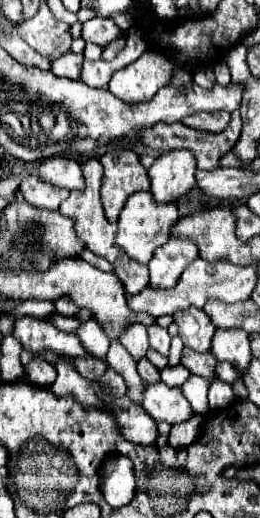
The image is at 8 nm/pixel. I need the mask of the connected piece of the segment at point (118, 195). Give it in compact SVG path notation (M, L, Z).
M115 150L101 156L103 186L101 202L109 222L117 222L125 200L139 190L149 190L147 168L133 150Z

